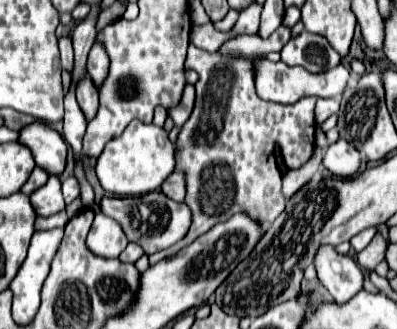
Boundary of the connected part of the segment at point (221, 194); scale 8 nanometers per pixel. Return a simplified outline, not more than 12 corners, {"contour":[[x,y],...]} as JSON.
{"contour":[[188,46],[196,106],[176,142],[192,226],[286,208],[314,156],[314,104],[256,94],[252,56]]}

